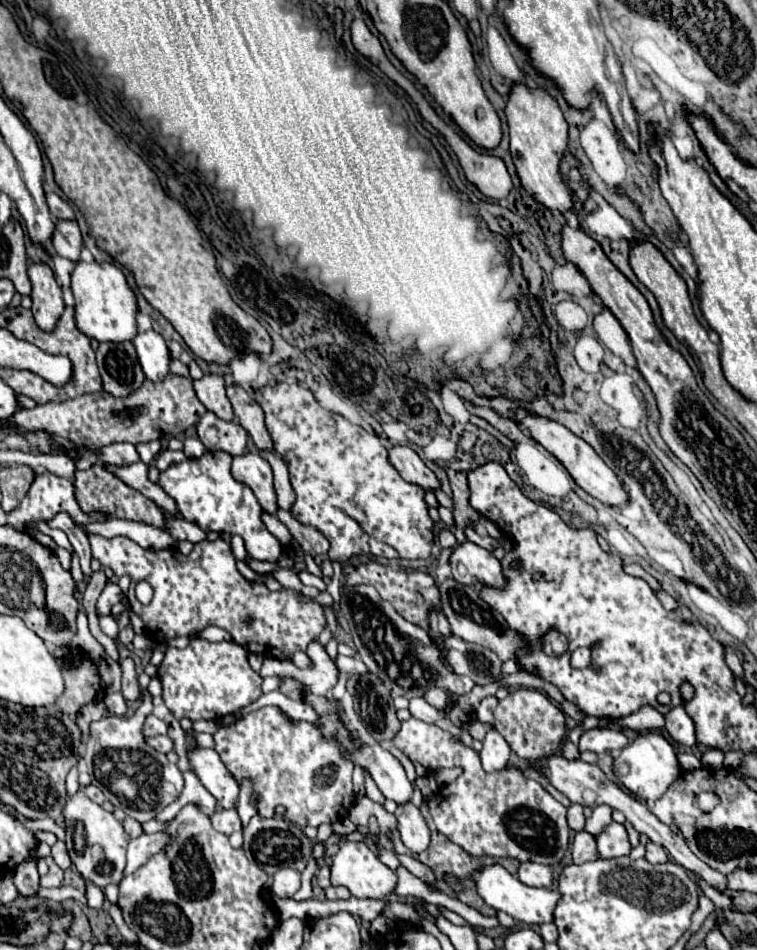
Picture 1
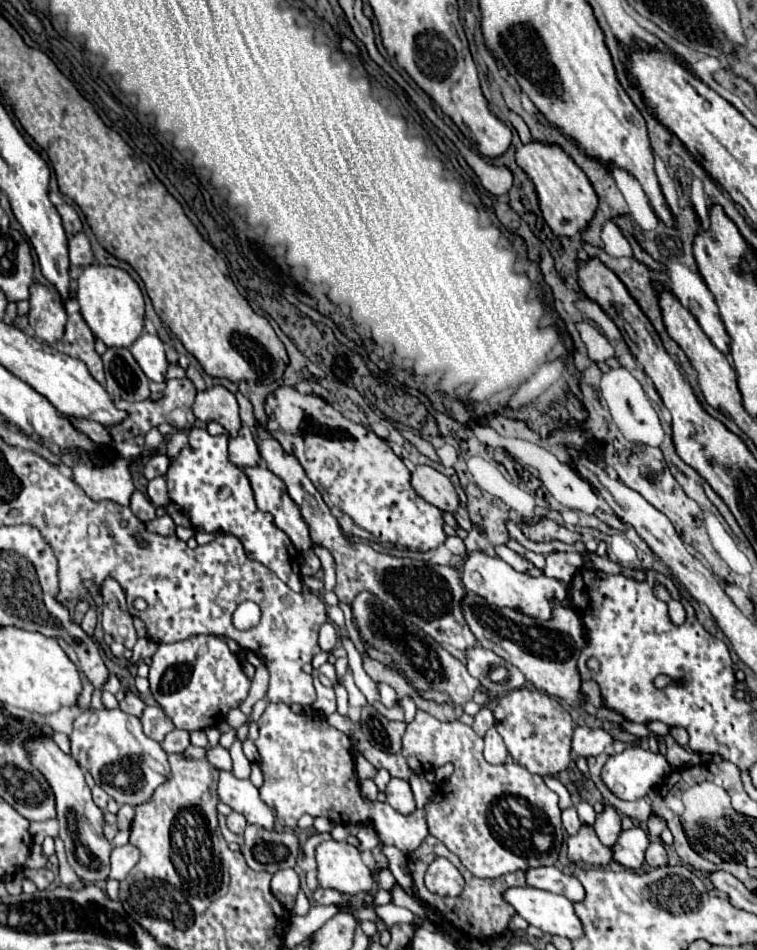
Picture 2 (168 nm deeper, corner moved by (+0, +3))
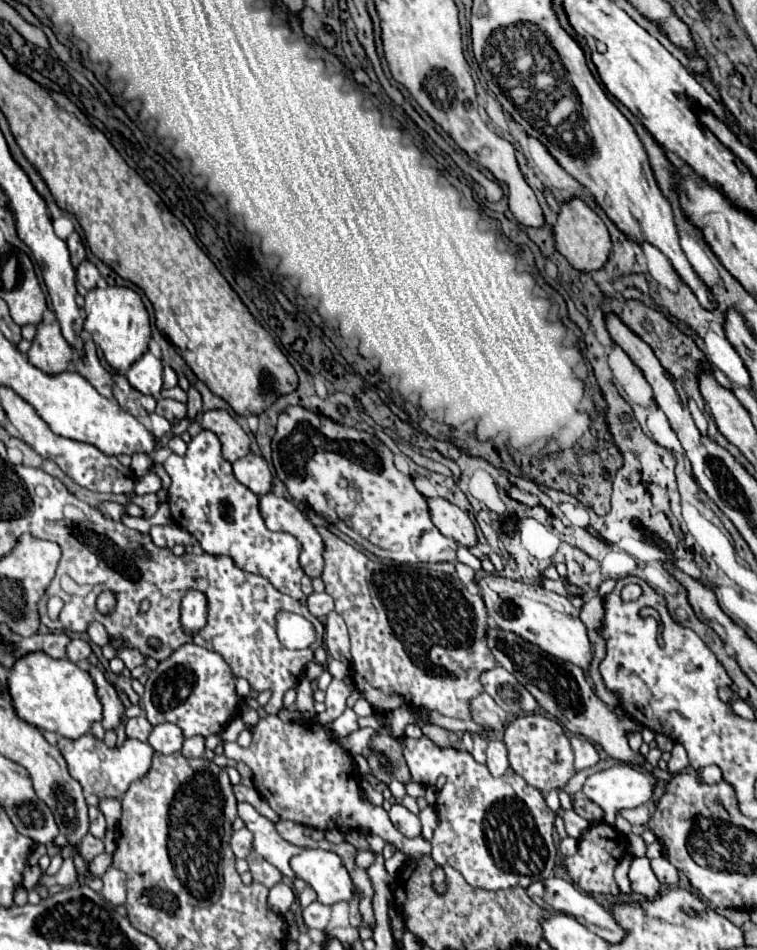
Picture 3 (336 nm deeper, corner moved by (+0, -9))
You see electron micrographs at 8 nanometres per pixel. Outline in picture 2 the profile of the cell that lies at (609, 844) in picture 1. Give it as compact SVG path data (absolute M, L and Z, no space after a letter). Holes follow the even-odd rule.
M640 827L624 829L612 849L612 859L628 869L642 869L644 851L648 847L648 835Z

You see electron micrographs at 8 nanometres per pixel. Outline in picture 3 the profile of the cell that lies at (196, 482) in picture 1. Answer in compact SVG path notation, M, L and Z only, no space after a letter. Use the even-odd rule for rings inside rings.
M204 429L188 443L186 455L172 453L162 465L172 479L168 491L172 519L194 535L204 553L230 557L242 571L264 575L278 591L306 603L306 595L300 591L300 579L304 577L298 563L300 541L290 533L274 533L264 525L258 497L236 481L232 465L222 457L222 445L214 433Z

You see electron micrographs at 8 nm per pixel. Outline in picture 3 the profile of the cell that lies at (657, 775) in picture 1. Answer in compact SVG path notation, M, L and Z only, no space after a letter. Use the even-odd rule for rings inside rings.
M618 763L610 769L598 771L584 781L584 795L606 813L614 815L622 809L644 805L652 797L656 777L648 771Z

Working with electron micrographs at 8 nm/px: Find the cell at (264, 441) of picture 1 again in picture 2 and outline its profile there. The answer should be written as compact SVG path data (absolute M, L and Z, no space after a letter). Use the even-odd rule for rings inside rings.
M256 423L256 439L258 439L258 449L260 449L264 465L286 483L290 497L300 507L300 513L310 529L310 539L314 543L326 547L332 553L332 557L336 561L334 593L338 595L338 601L344 601L350 605L354 601L354 597L366 589L366 591L378 595L382 601L386 601L396 611L396 615L402 619L402 623L422 629L424 633L434 637L448 653L452 653L454 657L464 661L464 651L468 647L476 647L478 641L472 635L472 631L468 629L468 625L462 617L462 611L460 611L460 601L466 591L456 577L456 569L440 567L440 565L432 567L426 561L382 555L382 553L374 551L370 545L348 541L342 535L340 525L338 525L336 517L330 513L322 495L316 491L312 481L306 477L300 461L294 455L286 453L282 449L282 445L278 445L278 441L274 437L270 437L268 429L260 423Z

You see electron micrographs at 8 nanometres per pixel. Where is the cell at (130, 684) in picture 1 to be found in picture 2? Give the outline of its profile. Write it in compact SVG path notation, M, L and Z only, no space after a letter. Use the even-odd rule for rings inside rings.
M126 691L124 703L126 703L126 705L120 705L120 709L122 709L122 711L126 711L126 713L130 713L130 715L136 715L136 717L140 717L140 715L142 715L142 711L144 711L144 701L142 701L136 693Z

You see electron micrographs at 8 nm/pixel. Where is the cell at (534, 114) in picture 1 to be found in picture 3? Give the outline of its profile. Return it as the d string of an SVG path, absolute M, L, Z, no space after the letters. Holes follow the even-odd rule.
M574 199L560 207L560 215L554 225L554 239L556 239L558 253L562 253L574 269L586 271L586 273L602 269L612 253L612 241L610 241L610 233L608 233L606 225L580 199Z

